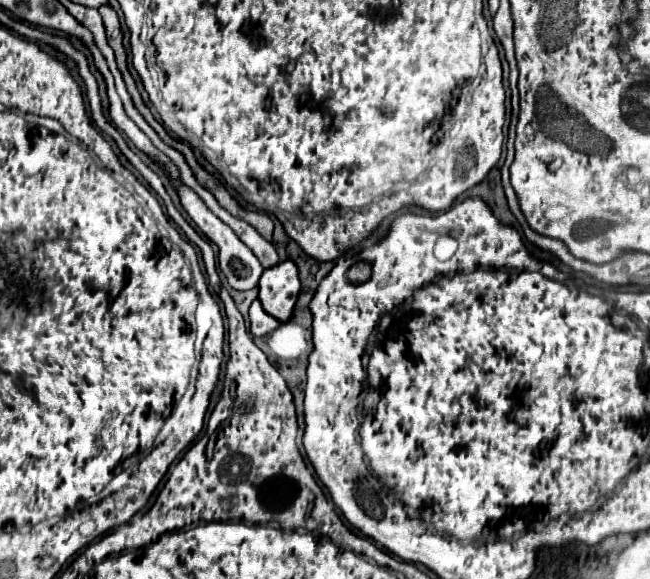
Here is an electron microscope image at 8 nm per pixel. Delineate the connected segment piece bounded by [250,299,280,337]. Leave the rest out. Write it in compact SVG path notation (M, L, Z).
M256 299L256 301L252 303L252 307L250 307L250 331L252 331L252 335L256 335L256 337L268 335L268 333L274 331L278 325L280 325L280 321L274 319L272 315L268 315L268 313L264 311L264 307L260 305L260 301Z

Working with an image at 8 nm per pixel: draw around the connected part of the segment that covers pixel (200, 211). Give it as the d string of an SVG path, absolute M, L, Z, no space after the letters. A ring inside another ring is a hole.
M178 185L178 195L180 195L180 203L182 203L184 211L190 215L190 219L198 225L198 229L200 229L210 241L214 241L214 243L218 245L218 249L220 249L220 253L218 253L218 265L220 265L220 271L222 271L222 275L226 277L228 285L230 285L232 289L238 289L238 291L246 291L246 289L252 289L254 285L258 285L258 279L260 279L264 267L260 265L260 261L256 261L254 253L234 235L234 231L232 231L228 225L224 225L224 223L200 201L200 197L196 197L196 193L192 193L192 189L188 189L188 185Z

